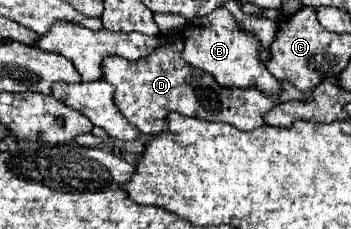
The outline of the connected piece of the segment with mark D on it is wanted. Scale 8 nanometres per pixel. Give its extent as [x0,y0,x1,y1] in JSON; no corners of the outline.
[103,40,305,134]

